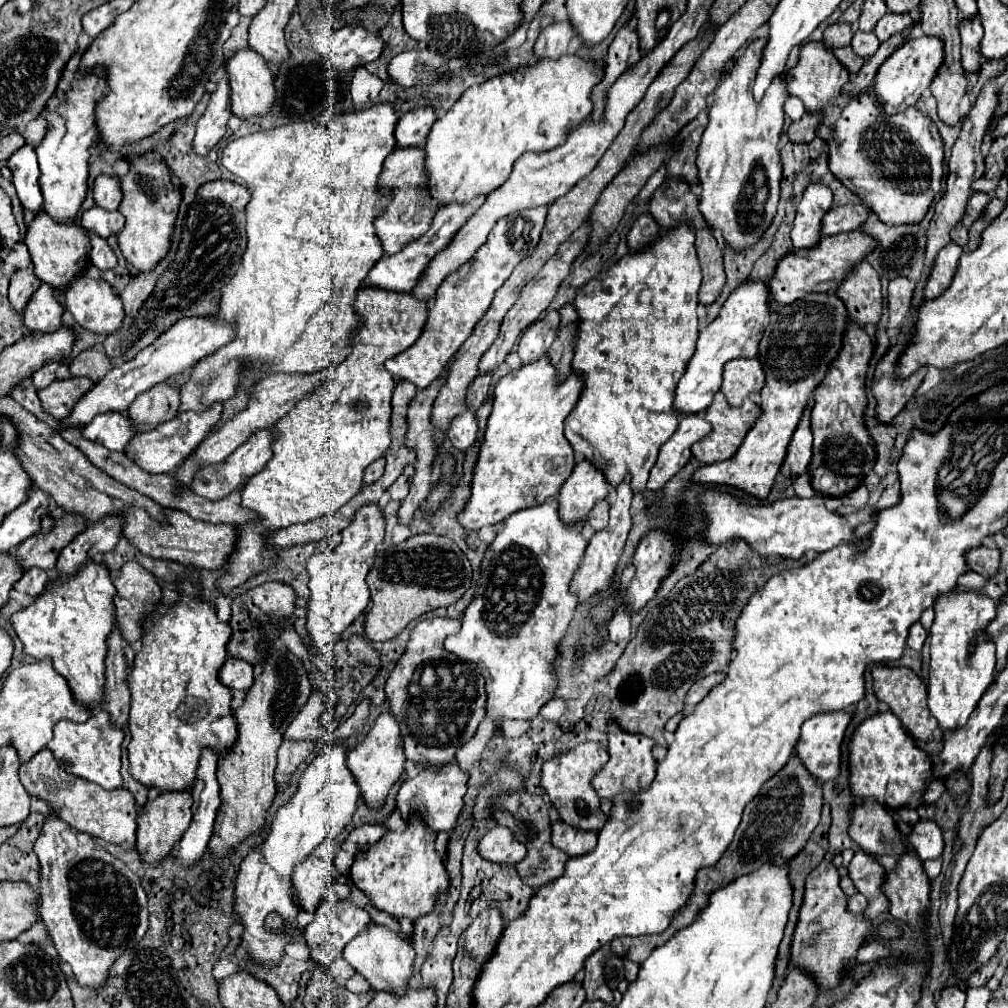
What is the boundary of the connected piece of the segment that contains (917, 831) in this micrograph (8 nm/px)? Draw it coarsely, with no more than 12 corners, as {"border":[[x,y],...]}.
{"border":[[919,819],[907,839],[921,861],[943,853],[943,831]]}

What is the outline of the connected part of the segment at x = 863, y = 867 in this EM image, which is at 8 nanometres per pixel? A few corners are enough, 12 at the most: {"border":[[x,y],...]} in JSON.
{"border":[[857,851],[847,869],[869,905],[865,919],[889,907],[881,891],[885,869],[865,851]]}

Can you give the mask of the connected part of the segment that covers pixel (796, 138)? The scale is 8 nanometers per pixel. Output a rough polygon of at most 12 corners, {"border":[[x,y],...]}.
{"border":[[805,113],[787,129],[791,143],[809,143],[821,119]]}

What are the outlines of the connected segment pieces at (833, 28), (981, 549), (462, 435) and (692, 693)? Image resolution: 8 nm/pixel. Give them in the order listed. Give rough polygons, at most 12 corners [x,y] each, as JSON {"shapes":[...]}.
{"shapes":[[[833,23],[823,33],[829,49],[851,43],[853,27]],[[979,545],[967,551],[967,567],[985,579],[999,567],[999,551]],[[471,409],[453,419],[447,437],[465,451],[475,443],[477,419]],[[721,673],[703,677],[687,691],[685,705],[697,705],[713,685],[723,681]]]}

